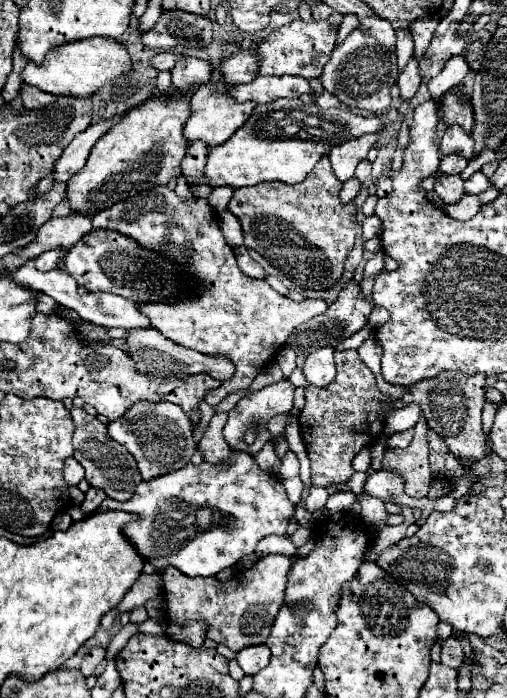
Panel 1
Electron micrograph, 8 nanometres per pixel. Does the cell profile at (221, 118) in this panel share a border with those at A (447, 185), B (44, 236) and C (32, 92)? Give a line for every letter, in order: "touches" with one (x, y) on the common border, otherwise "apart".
A: apart
B: apart
C: apart

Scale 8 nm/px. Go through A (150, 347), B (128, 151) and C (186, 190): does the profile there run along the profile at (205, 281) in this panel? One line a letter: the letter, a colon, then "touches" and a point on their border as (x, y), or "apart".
A: touches (197, 351)
B: touches (118, 203)
C: touches (177, 195)

